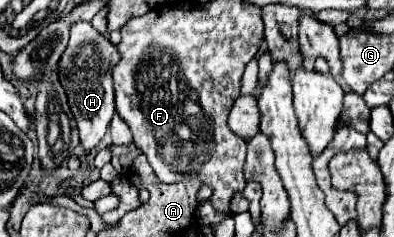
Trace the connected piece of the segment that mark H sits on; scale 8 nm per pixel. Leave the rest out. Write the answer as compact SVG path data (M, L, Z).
M77 23L71 29L69 45L59 61L59 81L71 103L71 113L77 121L81 145L91 151L105 135L111 117L115 115L115 89L113 89L113 67L119 63L121 55L117 47L91 23Z

